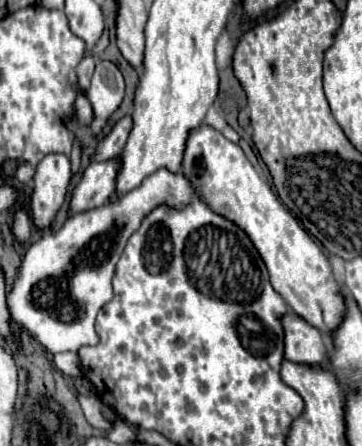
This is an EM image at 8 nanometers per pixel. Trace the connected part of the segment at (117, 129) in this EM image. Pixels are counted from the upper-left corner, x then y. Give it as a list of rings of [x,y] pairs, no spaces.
[[[125,115],[123,119],[119,119],[119,121],[111,127],[109,135],[105,135],[105,137],[97,143],[95,153],[93,153],[91,159],[93,159],[93,161],[109,161],[109,159],[115,159],[115,157],[121,153],[121,149],[125,147],[125,141],[127,141],[127,135],[129,135],[129,125],[131,125],[129,115]]]

